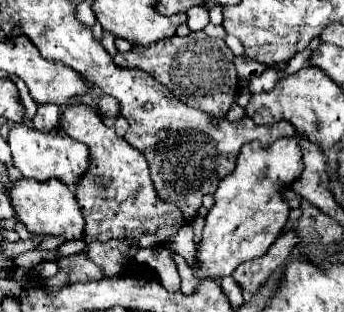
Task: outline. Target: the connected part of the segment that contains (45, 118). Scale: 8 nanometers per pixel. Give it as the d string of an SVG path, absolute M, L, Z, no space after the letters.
M51 103L39 105L39 109L31 121L31 125L39 131L51 131L57 127L57 123L59 123L59 107L51 105Z

